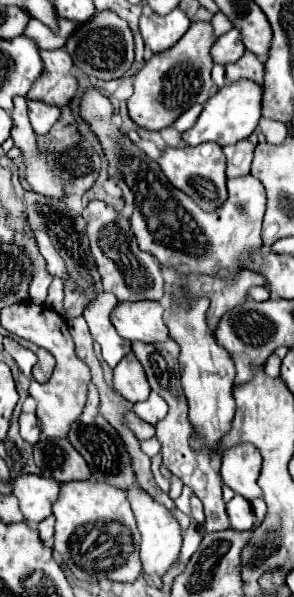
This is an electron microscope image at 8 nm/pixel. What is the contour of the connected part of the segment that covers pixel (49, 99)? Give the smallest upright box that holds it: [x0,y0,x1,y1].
[28,49,78,107]

